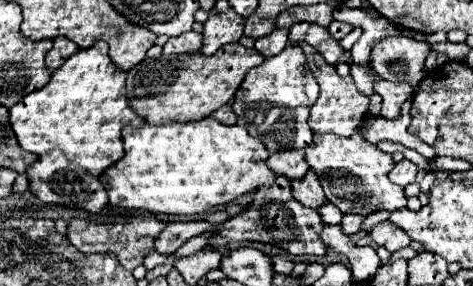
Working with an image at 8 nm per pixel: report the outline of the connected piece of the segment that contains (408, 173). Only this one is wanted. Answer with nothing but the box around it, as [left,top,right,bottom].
[389,160,417,186]

